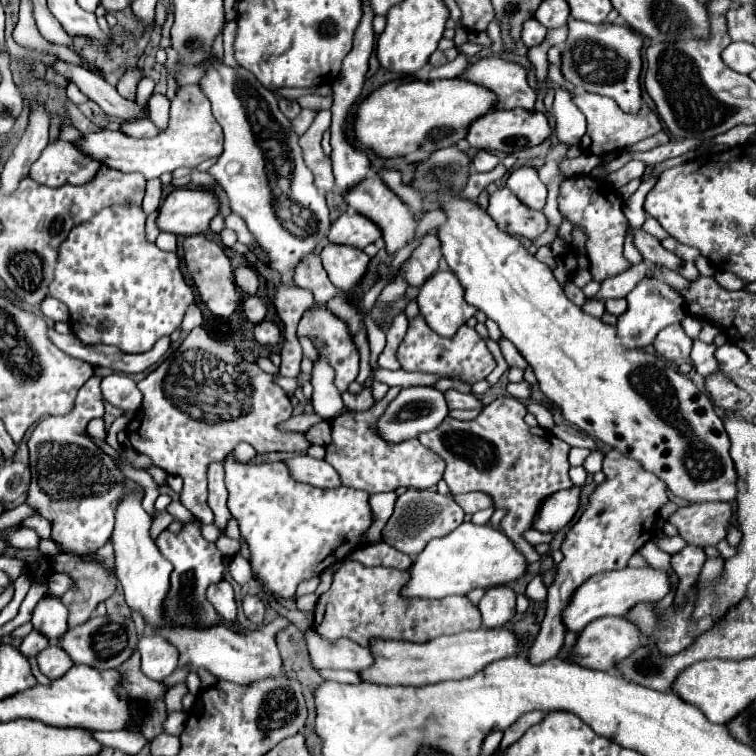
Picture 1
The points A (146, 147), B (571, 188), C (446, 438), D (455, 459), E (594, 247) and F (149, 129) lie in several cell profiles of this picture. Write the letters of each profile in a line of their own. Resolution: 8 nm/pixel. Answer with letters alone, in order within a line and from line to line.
A
B E
C D
F

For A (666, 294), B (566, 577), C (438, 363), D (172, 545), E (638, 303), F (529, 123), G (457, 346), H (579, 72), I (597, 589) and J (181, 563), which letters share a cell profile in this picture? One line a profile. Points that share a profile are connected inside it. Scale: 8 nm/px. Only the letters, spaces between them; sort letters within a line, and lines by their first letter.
A E
B
C G
D J
F
H
I

